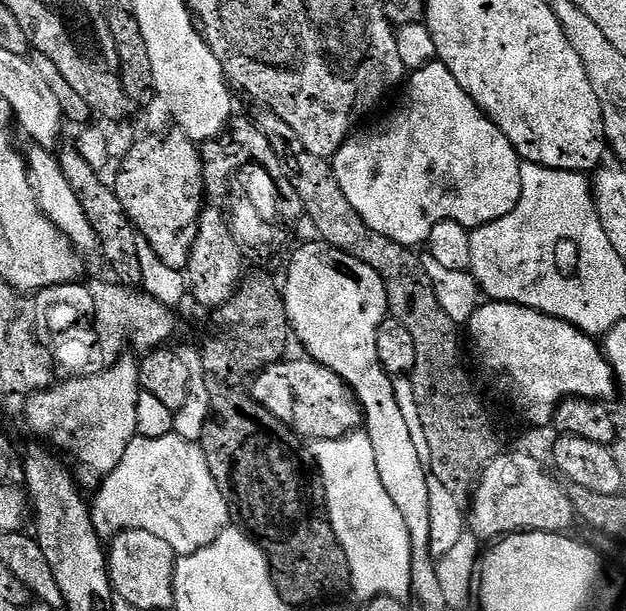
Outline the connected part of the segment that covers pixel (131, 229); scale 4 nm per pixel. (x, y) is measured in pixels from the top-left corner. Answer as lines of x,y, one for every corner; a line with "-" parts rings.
69,147
58,154
59,166
67,182
73,187
81,207
85,211
85,219
89,219
89,227
93,227
98,252
103,252
109,268
115,272
114,280
120,285
141,286
141,266
137,255
137,239
139,235
135,227
125,215
125,207
121,207
121,199
117,199
114,188
102,181
101,173
94,170
78,153
75,147

